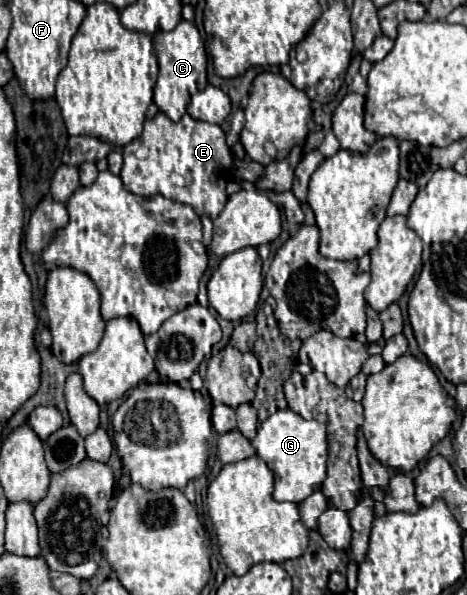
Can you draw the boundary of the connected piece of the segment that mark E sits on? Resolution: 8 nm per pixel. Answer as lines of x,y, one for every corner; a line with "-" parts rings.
158,112
152,120
144,122
142,134
122,150
124,166
120,178
130,192
140,196
162,194
192,206
198,216
206,214
212,220
226,206
228,170
234,158
226,146
226,134
218,124
200,122
188,114
172,122
164,112

